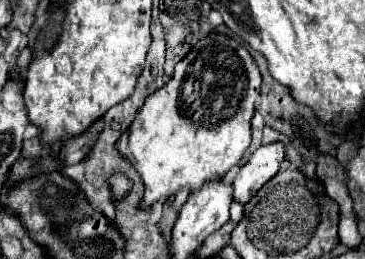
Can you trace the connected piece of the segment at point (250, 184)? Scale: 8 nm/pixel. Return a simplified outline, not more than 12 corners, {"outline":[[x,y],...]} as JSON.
{"outline":[[261,144],[233,180],[233,200],[249,198],[269,182],[285,148]]}

